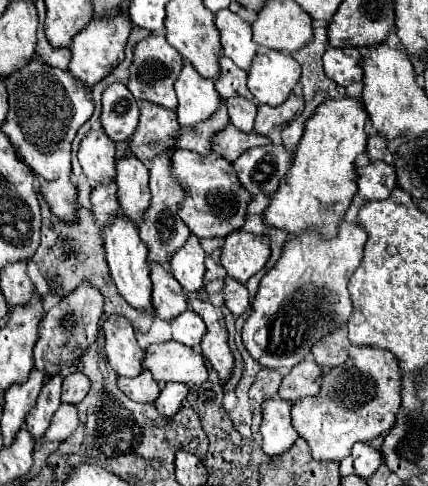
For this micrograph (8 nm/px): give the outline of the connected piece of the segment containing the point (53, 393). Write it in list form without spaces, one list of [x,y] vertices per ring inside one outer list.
[[[54,374],[46,380],[46,384],[42,386],[36,404],[32,406],[32,410],[26,416],[26,428],[30,430],[30,434],[40,440],[42,434],[46,432],[54,412],[60,406],[60,386],[62,386],[62,376]]]

